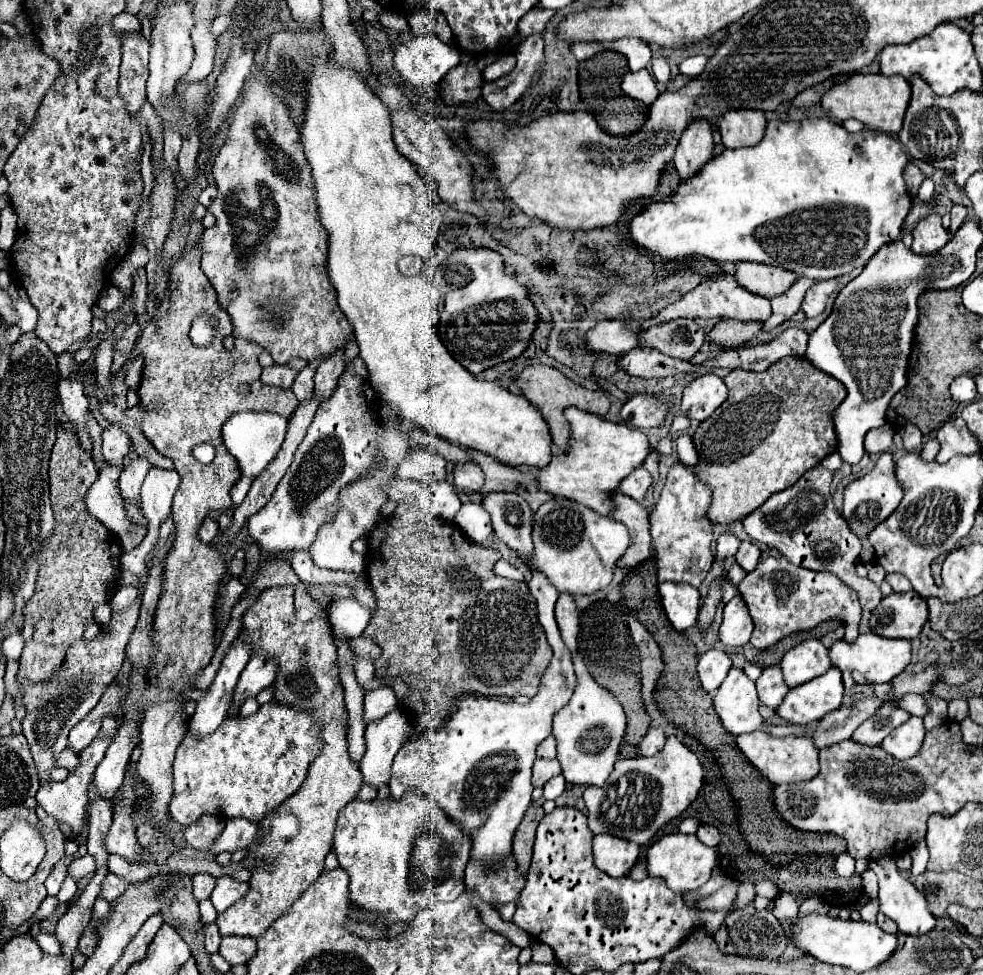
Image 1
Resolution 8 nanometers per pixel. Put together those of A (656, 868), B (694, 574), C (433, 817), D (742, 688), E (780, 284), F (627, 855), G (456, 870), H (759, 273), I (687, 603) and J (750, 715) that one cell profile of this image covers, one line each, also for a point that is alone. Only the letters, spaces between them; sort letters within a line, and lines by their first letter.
A
B
C G
D J
E H
F
I

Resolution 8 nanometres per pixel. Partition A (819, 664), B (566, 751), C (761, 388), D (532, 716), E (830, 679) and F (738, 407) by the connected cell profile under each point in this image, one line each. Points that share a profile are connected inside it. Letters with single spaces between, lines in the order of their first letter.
A
B
C F
D
E

